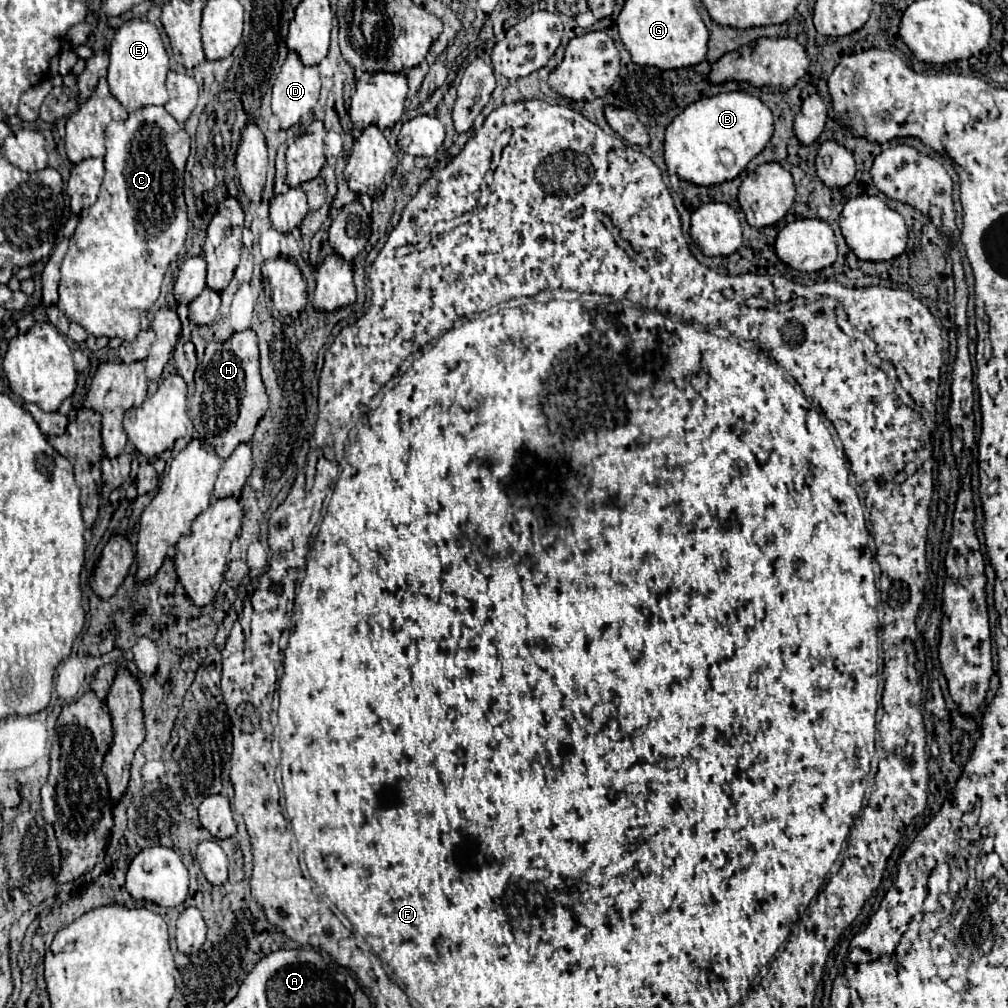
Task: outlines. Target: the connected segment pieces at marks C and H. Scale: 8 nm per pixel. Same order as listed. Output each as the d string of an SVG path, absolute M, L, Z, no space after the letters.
M142 107L134 113L130 113L130 117L126 121L112 121L108 127L106 127L106 157L104 157L104 167L106 167L106 175L104 175L104 181L102 181L102 187L100 187L100 193L98 193L98 201L86 209L80 211L78 215L78 227L76 227L76 233L72 235L70 239L70 247L68 247L68 253L62 261L62 277L60 277L60 285L58 285L58 303L56 307L74 323L82 325L90 335L96 335L96 337L120 337L122 341L134 341L134 337L138 335L140 331L140 315L144 311L148 311L154 301L158 299L160 295L160 285L162 285L162 279L164 279L164 273L170 265L170 261L180 253L180 249L184 247L184 241L186 241L186 233L188 233L188 217L186 217L186 201L184 201L184 195L182 195L182 173L184 173L184 165L186 165L186 159L188 159L188 153L190 153L190 139L184 131L184 127L164 109L164 107Z
M246 329L234 333L224 343L208 343L194 379L196 391L190 399L190 419L196 435L208 445L214 445L216 453L226 459L240 443L250 441L258 421L262 419L262 413L268 409L268 395L260 379L256 333Z

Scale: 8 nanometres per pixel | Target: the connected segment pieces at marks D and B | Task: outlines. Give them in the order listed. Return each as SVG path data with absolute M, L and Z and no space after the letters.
M290 51L282 71L274 81L272 111L278 115L282 129L290 129L302 115L310 113L318 103L320 73L318 67L302 65L298 53Z
M732 91L690 103L666 127L664 159L668 175L676 175L694 185L732 181L766 147L772 131L772 111L754 95Z

